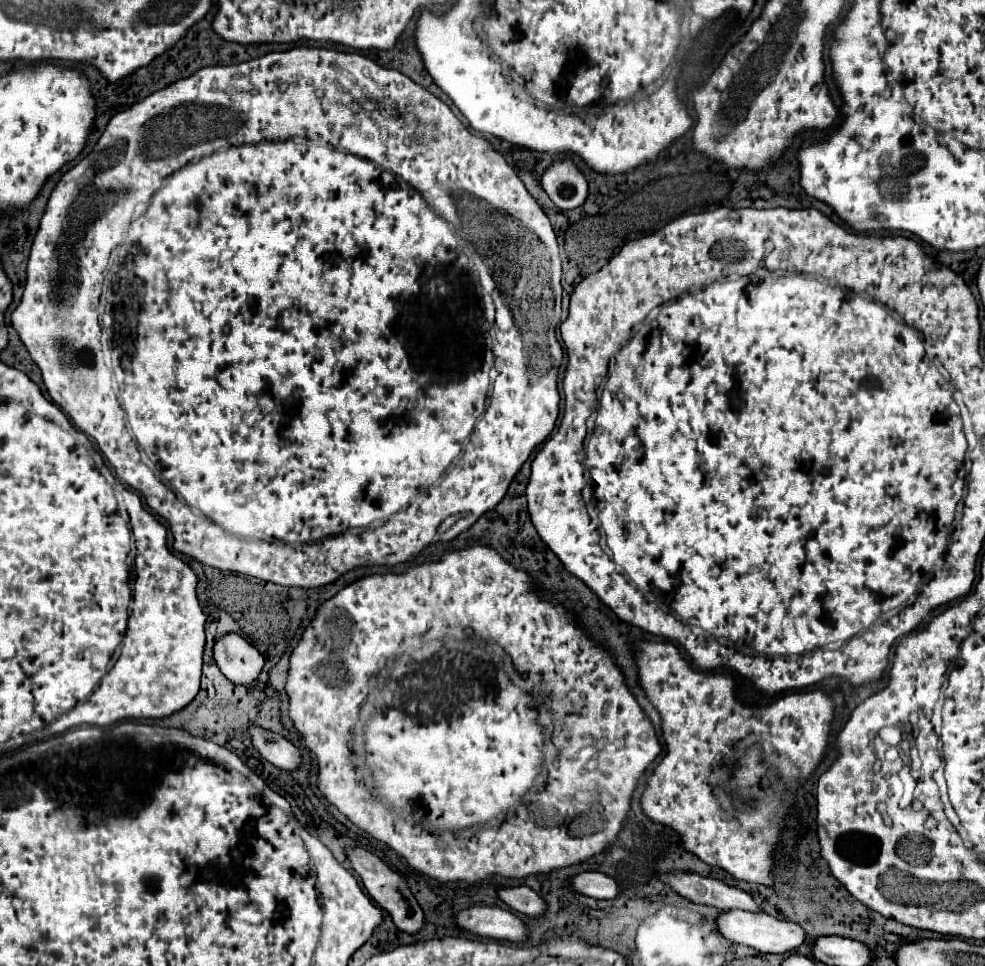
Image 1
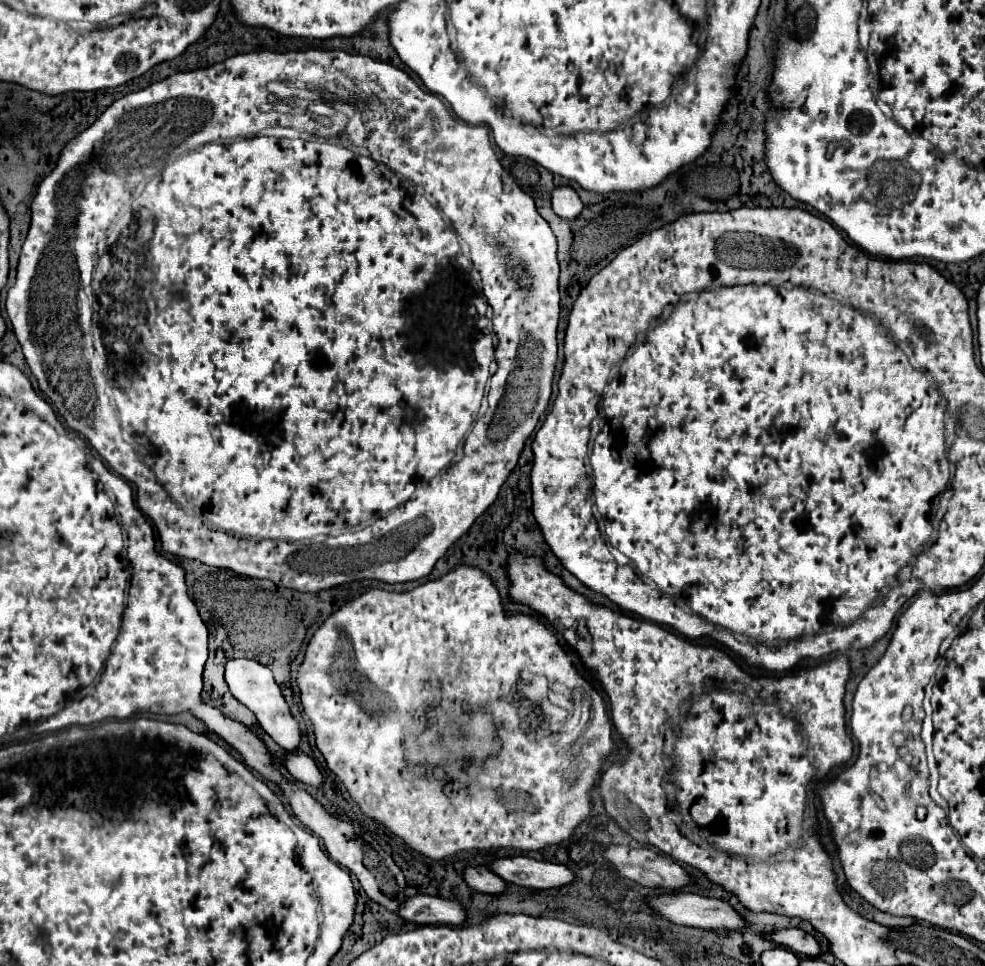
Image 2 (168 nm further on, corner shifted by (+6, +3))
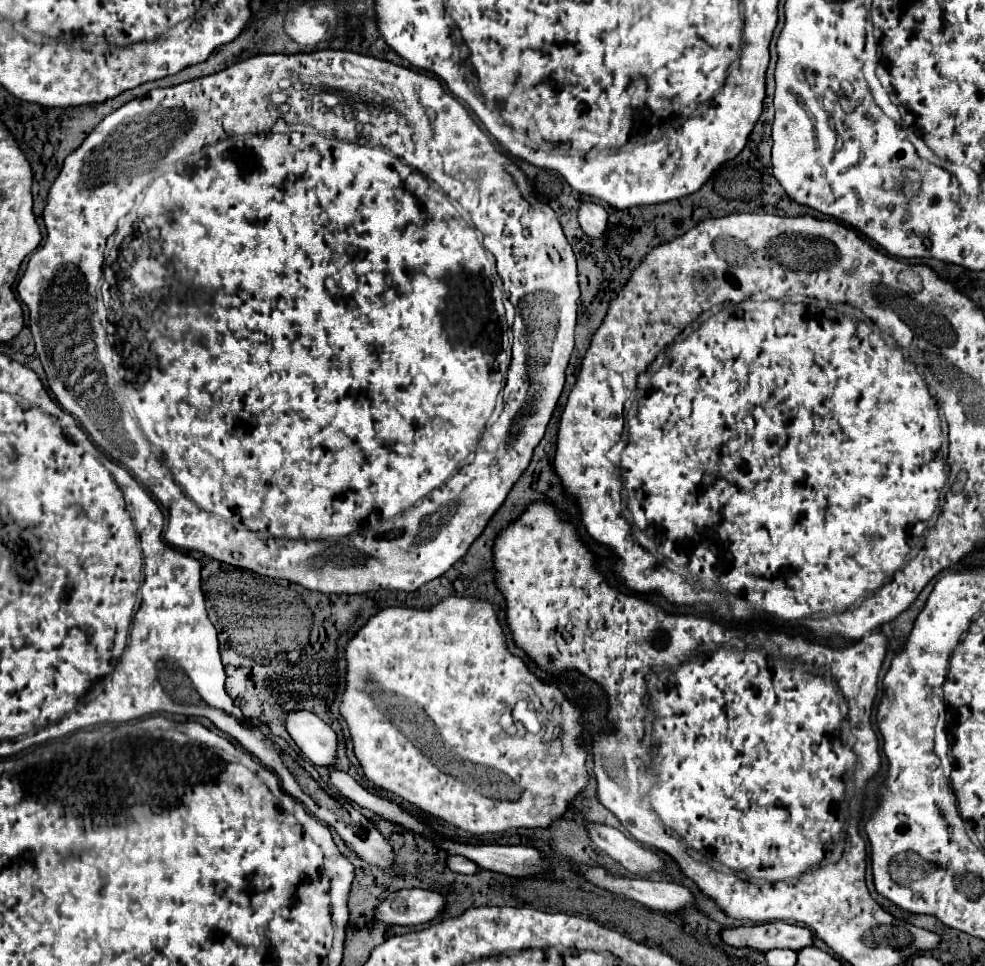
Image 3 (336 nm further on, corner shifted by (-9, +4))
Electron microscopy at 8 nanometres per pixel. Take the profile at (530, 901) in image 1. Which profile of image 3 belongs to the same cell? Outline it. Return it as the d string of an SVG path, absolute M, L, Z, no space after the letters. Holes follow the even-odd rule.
M448 855L446 865L456 873L466 873L466 875L474 875L480 869L476 863L472 863L470 859L460 857L460 855Z

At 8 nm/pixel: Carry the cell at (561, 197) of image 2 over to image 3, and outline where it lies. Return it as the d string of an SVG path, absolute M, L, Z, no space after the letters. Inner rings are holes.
M582 203L578 221L582 231L594 239L600 239L608 231L608 213L598 203Z

